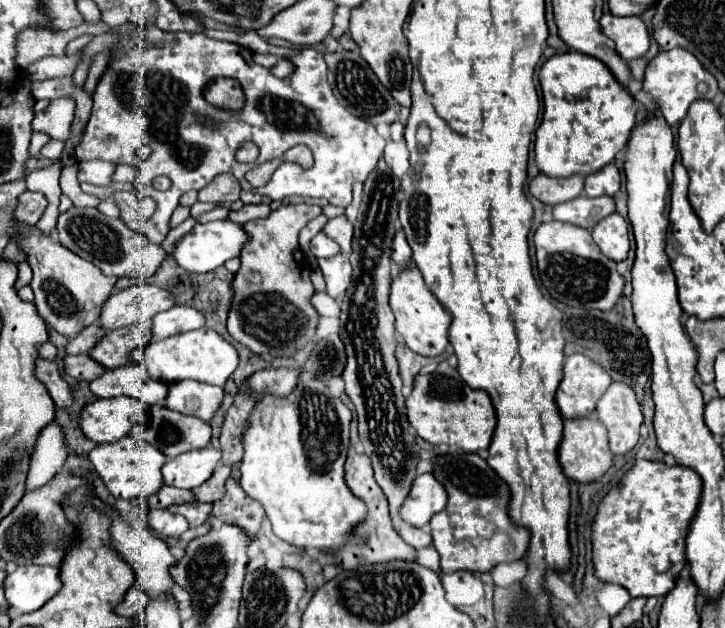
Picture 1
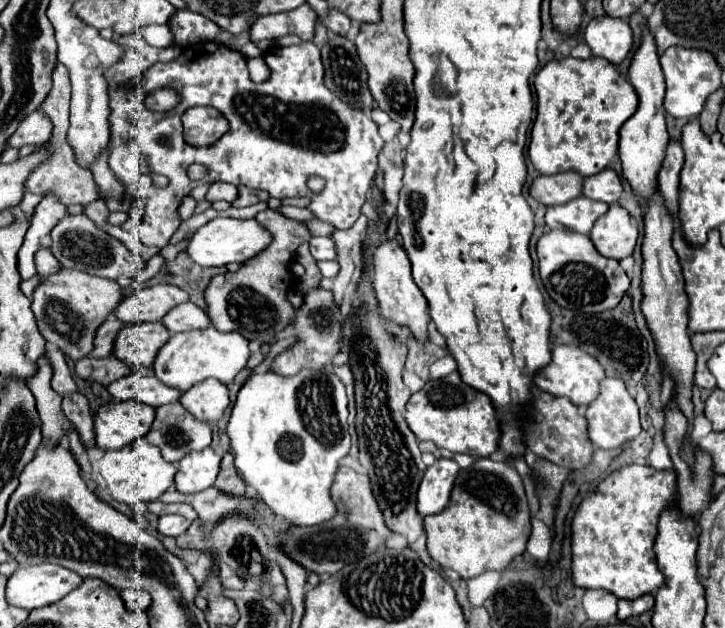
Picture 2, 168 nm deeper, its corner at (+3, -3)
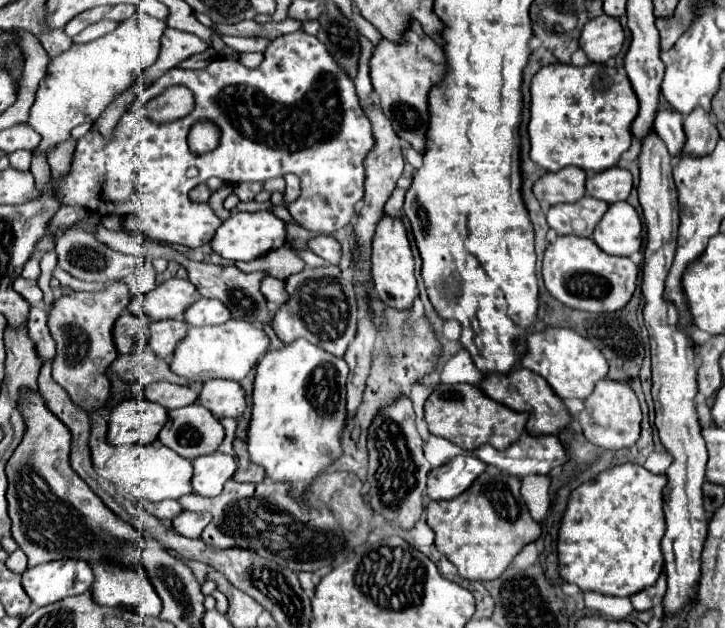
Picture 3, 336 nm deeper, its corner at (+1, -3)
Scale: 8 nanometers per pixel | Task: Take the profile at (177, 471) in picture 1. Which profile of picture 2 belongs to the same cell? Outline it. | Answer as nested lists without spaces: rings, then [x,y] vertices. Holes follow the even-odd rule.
[[[205,448],[199,452],[189,452],[179,460],[175,486],[183,494],[195,494],[209,486],[213,486],[219,472],[221,456],[213,452],[213,448]]]

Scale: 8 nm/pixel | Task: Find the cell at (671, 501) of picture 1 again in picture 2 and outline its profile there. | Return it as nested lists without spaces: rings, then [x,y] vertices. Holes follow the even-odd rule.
[[[629,464],[609,474],[599,484],[597,492],[581,502],[571,522],[575,586],[603,588],[625,600],[655,594],[655,590],[665,586],[653,546],[661,512],[677,506],[675,482],[675,470],[655,470],[651,466]]]

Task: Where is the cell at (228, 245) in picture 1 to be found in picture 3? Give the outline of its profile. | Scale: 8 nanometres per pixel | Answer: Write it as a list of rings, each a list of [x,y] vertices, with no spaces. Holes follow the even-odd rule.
[[[261,210],[261,212],[233,212],[233,216],[229,216],[215,232],[211,246],[217,254],[221,254],[227,260],[255,260],[275,248],[281,248],[285,244],[287,238],[287,230],[285,230],[285,222],[281,218],[277,218],[273,212],[269,210]]]

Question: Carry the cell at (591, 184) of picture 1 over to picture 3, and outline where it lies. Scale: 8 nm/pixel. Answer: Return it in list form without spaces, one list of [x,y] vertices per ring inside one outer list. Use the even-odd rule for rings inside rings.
[[[613,166],[603,172],[595,172],[587,178],[587,194],[605,200],[609,204],[627,200],[631,188],[633,188],[631,172],[619,166]]]

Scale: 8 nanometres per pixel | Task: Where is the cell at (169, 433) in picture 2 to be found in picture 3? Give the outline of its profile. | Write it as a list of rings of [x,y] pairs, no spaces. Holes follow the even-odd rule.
[[[201,404],[171,410],[169,422],[159,432],[159,442],[187,460],[217,452],[223,438],[221,422]]]

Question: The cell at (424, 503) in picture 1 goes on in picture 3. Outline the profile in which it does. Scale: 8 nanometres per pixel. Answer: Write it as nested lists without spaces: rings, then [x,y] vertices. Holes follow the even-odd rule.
[[[461,454],[429,472],[427,496],[431,500],[451,500],[465,492],[473,480],[485,472],[487,464],[471,454]]]

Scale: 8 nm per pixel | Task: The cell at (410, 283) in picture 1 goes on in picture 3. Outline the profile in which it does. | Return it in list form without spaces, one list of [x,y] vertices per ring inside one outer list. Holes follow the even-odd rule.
[[[383,212],[381,220],[377,224],[377,230],[373,234],[373,242],[371,242],[371,262],[373,262],[371,274],[373,274],[373,282],[375,282],[375,290],[377,290],[379,298],[387,306],[393,306],[397,310],[411,308],[419,290],[417,290],[417,282],[413,276],[415,262],[413,262],[411,244],[407,238],[405,224],[399,218],[393,218]]]

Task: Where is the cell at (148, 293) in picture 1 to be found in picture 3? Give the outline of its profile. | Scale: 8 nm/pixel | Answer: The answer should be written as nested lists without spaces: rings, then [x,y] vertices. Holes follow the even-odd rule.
[[[169,278],[151,290],[143,300],[131,300],[131,312],[137,316],[149,316],[153,320],[181,318],[183,312],[201,298],[197,288],[183,278]]]

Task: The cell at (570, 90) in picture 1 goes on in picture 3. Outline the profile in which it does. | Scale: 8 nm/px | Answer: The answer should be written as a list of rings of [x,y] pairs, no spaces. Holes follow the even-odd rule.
[[[551,64],[551,66],[545,66],[541,68],[535,76],[533,76],[533,82],[531,82],[531,120],[529,120],[529,140],[531,140],[531,158],[543,166],[545,170],[549,172],[557,172],[565,166],[577,166],[577,168],[583,168],[585,172],[599,172],[599,170],[607,170],[611,166],[615,166],[621,158],[621,154],[631,146],[633,142],[633,134],[631,134],[631,122],[635,120],[637,116],[637,96],[631,88],[631,82],[625,74],[619,74],[615,68],[607,68],[603,64],[587,64],[587,66],[573,66],[573,64]]]

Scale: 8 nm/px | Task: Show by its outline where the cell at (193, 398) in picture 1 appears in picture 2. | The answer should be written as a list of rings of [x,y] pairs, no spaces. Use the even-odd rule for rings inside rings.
[[[207,378],[183,392],[179,402],[189,410],[189,414],[193,414],[193,418],[211,424],[217,422],[229,406],[229,390],[215,378]]]

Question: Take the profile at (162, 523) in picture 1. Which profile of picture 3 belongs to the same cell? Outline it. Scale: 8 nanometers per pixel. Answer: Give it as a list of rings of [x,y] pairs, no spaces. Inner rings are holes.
[[[183,510],[179,516],[173,520],[173,530],[185,538],[199,538],[203,528],[211,522],[211,514],[203,512],[189,512]]]

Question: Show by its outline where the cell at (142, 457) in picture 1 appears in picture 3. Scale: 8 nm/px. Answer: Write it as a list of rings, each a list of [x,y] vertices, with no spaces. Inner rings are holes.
[[[155,440],[149,446],[123,446],[117,448],[115,456],[107,462],[107,478],[117,484],[117,488],[127,494],[133,500],[147,498],[151,502],[161,502],[161,500],[179,500],[185,494],[191,494],[191,472],[193,464],[187,458],[181,458],[167,446],[163,446],[159,440]]]

